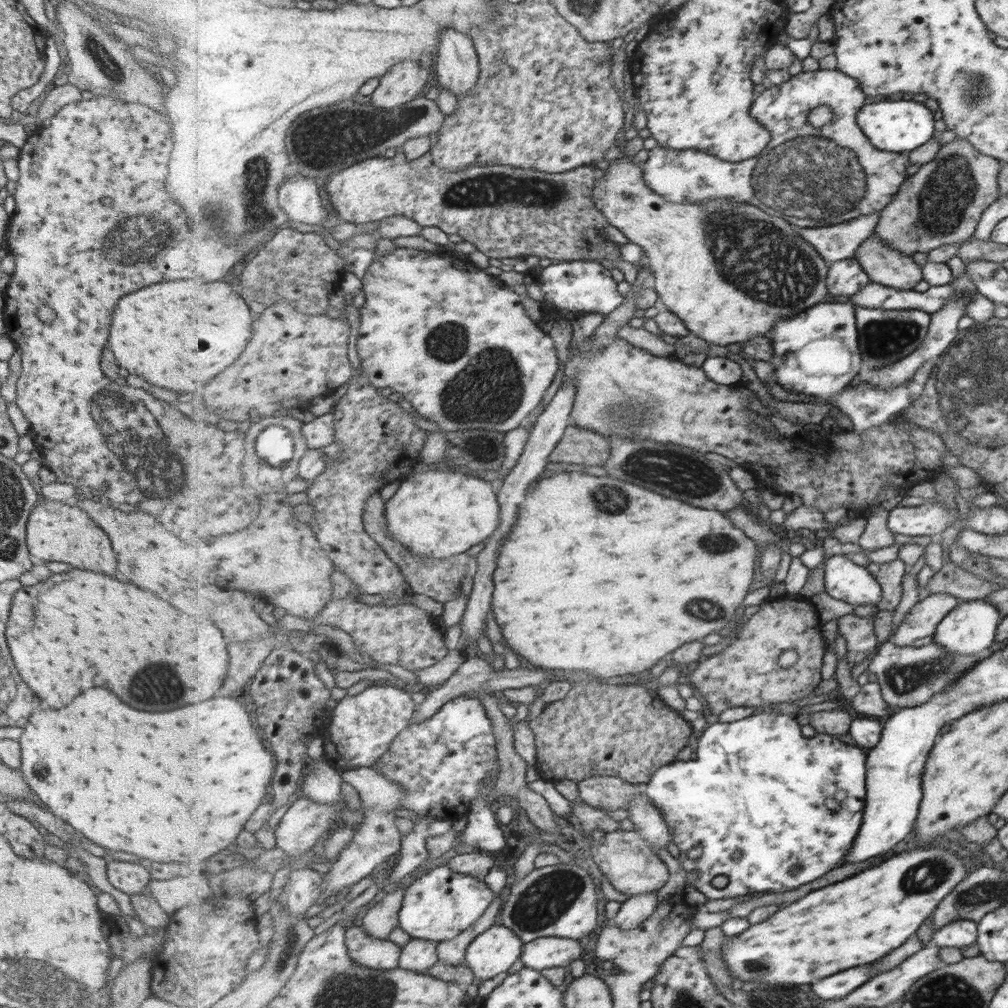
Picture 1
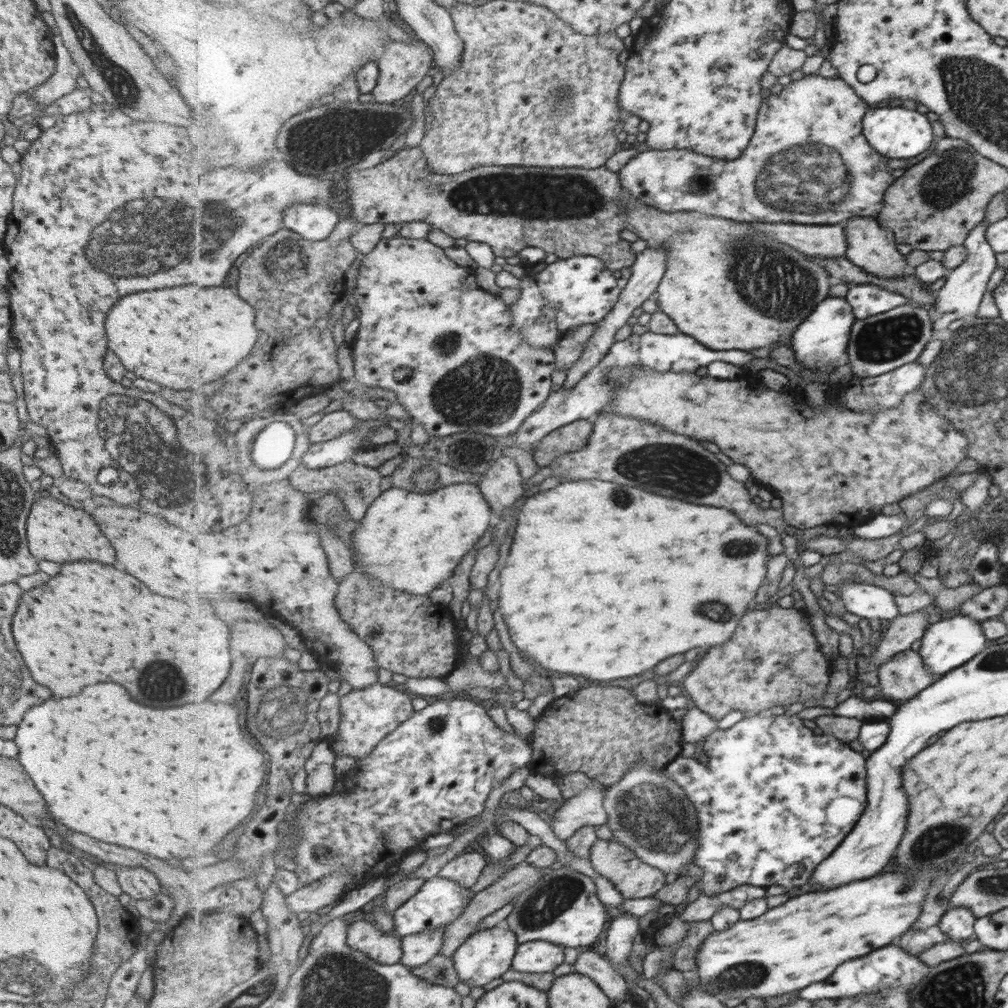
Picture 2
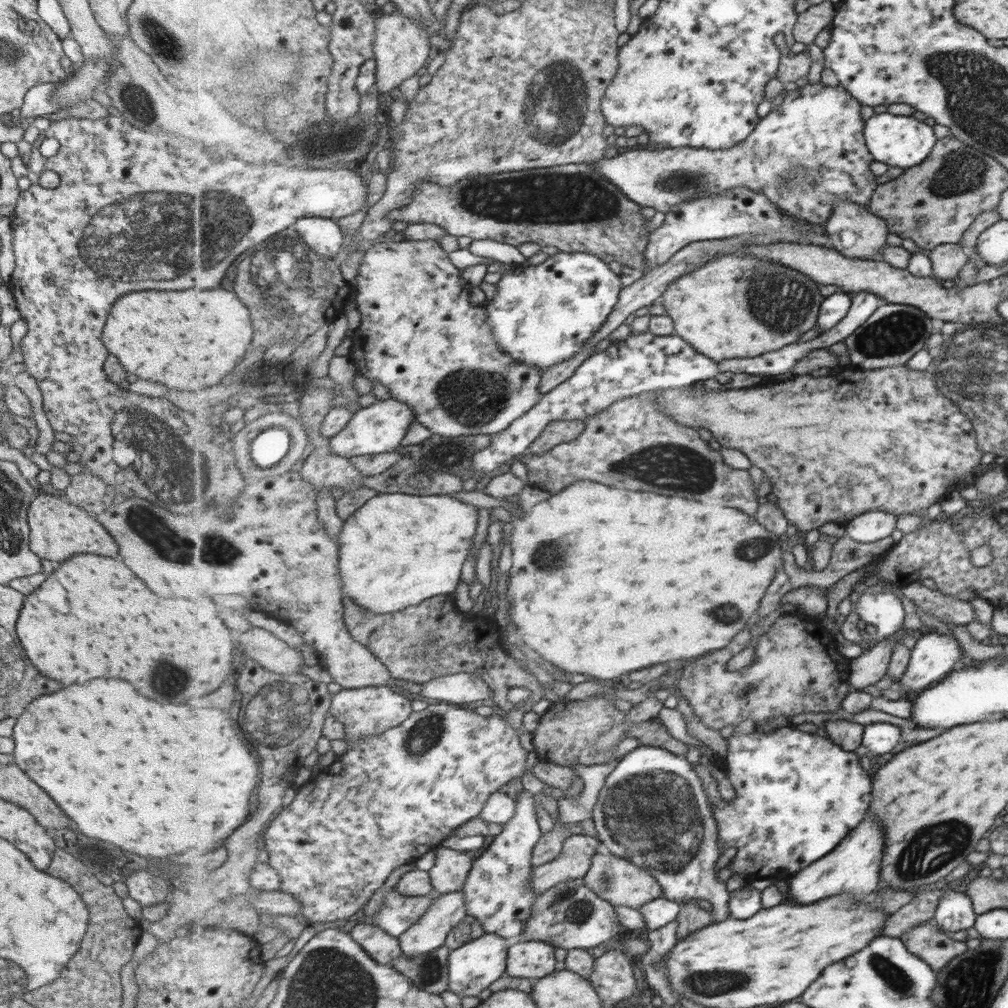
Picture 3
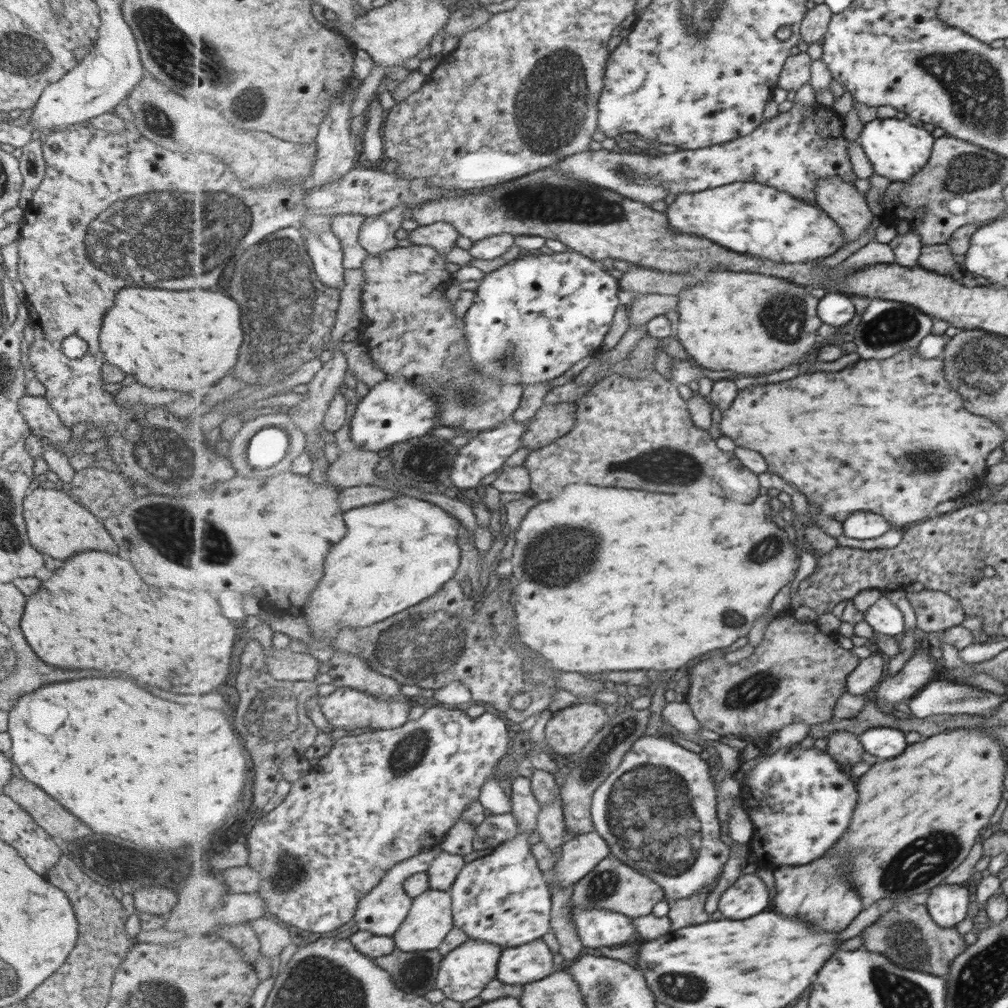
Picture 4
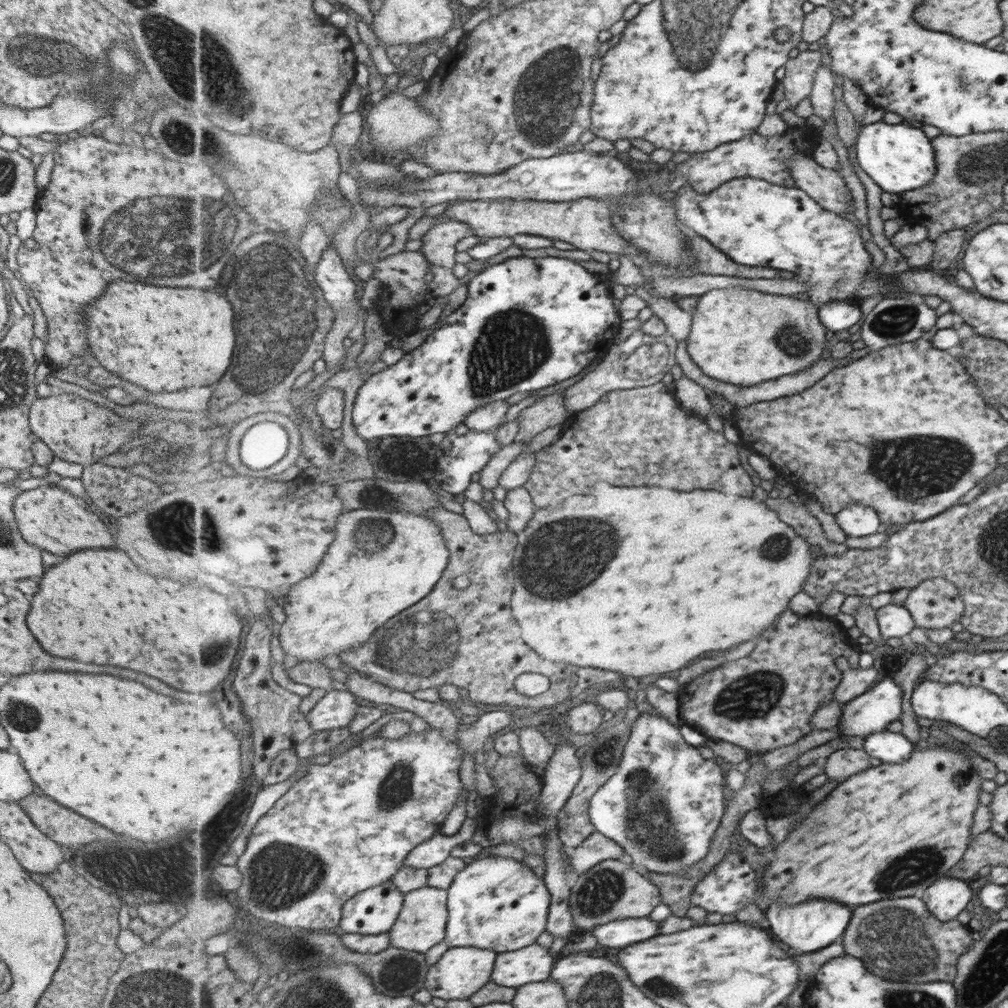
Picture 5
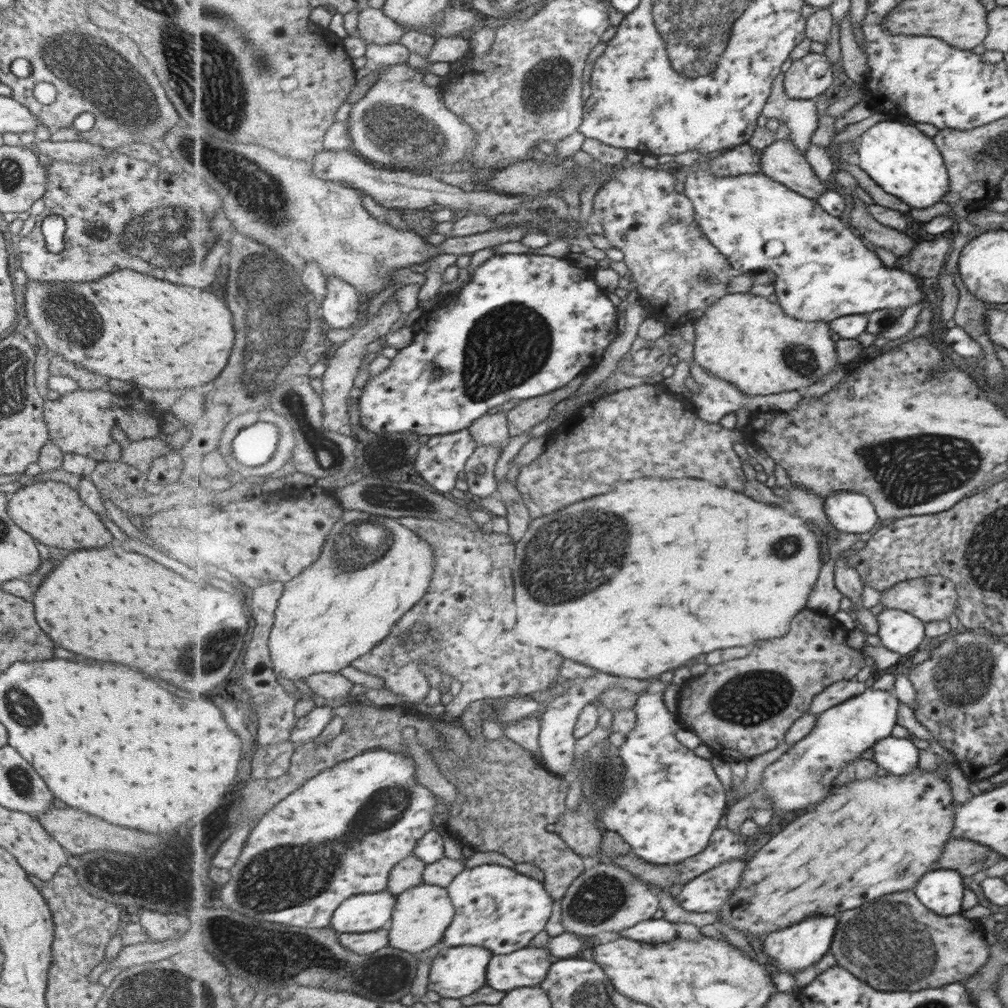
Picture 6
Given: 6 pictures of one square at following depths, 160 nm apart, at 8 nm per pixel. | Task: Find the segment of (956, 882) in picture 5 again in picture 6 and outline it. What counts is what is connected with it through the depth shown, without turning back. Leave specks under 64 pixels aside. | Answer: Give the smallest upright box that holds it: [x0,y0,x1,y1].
[912,869,963,916]

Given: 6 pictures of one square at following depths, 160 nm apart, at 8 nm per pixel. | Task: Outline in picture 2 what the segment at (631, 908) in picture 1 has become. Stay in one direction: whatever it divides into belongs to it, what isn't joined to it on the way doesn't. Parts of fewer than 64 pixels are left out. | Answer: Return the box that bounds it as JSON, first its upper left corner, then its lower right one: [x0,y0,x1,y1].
[605,912,642,966]

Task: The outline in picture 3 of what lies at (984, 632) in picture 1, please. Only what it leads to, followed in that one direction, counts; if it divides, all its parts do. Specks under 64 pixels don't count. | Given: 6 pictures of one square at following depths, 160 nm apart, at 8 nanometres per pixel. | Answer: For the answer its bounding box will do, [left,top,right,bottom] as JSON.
[898,630,963,692]

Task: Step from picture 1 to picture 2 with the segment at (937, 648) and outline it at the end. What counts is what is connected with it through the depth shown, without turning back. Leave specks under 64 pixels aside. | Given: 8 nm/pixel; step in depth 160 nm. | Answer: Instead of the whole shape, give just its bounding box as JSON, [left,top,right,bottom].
[876,649,939,704]

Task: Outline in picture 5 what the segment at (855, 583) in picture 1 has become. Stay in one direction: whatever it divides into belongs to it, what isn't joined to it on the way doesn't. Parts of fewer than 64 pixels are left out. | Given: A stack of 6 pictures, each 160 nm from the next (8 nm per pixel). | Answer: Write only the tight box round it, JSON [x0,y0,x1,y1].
[875,603,913,639]

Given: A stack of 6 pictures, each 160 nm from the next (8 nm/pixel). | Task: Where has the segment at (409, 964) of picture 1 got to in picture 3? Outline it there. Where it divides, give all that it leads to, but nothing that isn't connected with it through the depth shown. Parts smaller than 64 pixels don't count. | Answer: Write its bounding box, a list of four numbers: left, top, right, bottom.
[398,891,467,957]

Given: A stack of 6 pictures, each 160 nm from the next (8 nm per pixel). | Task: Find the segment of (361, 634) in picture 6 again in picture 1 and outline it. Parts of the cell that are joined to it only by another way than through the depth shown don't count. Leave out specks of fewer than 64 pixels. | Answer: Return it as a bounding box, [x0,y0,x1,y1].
[385,470,501,558]

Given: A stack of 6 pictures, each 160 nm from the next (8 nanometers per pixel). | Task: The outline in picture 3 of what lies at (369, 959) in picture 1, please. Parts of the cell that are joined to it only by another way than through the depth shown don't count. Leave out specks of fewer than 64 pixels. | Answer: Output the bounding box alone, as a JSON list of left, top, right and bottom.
[349,922,404,964]

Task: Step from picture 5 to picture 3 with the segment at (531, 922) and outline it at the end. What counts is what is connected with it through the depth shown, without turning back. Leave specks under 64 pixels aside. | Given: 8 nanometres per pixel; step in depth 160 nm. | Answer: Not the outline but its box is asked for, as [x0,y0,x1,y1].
[463,791,544,941]

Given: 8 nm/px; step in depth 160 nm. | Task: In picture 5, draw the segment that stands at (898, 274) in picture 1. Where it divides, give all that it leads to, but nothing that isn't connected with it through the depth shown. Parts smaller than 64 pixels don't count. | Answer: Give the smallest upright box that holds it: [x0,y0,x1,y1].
[792,152,851,216]

